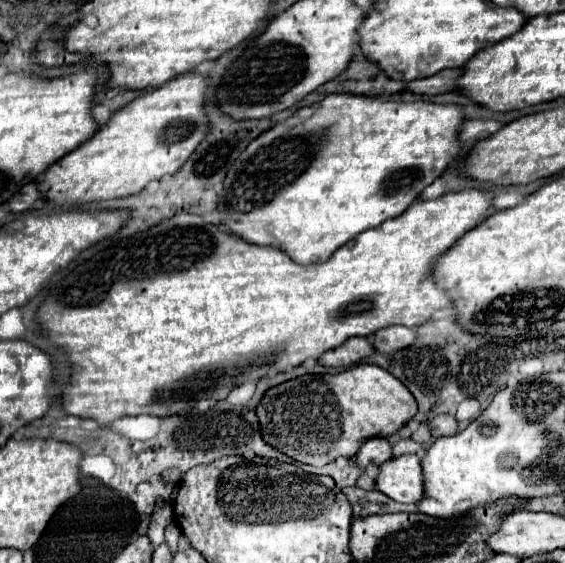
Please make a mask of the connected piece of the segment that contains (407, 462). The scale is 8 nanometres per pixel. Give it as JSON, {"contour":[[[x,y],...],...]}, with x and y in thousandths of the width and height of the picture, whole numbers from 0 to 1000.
{"contour":[[[715,808],[673,826],[665,869],[704,893],[743,893],[750,883],[750,840],[740,808]]]}

